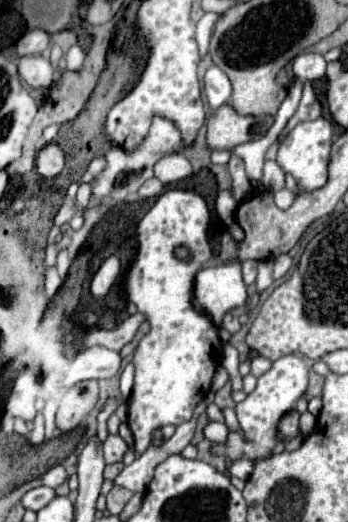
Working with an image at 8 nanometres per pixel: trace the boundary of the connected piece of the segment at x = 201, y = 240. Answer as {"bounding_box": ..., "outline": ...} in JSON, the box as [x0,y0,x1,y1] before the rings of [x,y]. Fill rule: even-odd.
{"bounding_box":[127,190,221,454],"outline":[[[167,190],[155,202],[155,206],[143,216],[137,224],[137,240],[139,250],[133,266],[127,274],[127,294],[131,302],[137,306],[139,312],[149,314],[149,332],[137,342],[133,350],[133,364],[135,364],[135,384],[127,402],[127,424],[135,438],[135,452],[143,454],[149,446],[151,434],[167,424],[179,426],[193,418],[195,406],[205,398],[209,392],[213,374],[221,362],[221,338],[219,328],[211,322],[211,318],[201,312],[193,302],[193,280],[203,266],[205,260],[211,260],[211,246],[207,240],[207,224],[209,224],[209,210],[205,200],[191,192],[191,190]],[[177,246],[187,246],[193,254],[191,262],[177,260],[173,250]]]}

